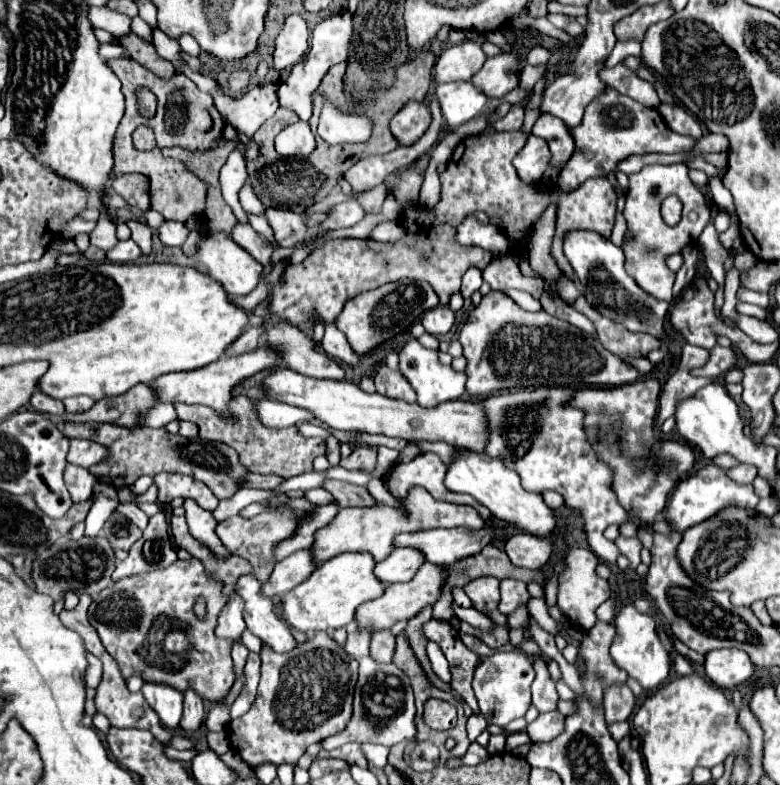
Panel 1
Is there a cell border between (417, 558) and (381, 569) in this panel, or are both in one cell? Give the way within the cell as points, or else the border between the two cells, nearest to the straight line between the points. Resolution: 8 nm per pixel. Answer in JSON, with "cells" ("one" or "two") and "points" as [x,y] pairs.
{"cells":"one","points":[[399,563]]}

